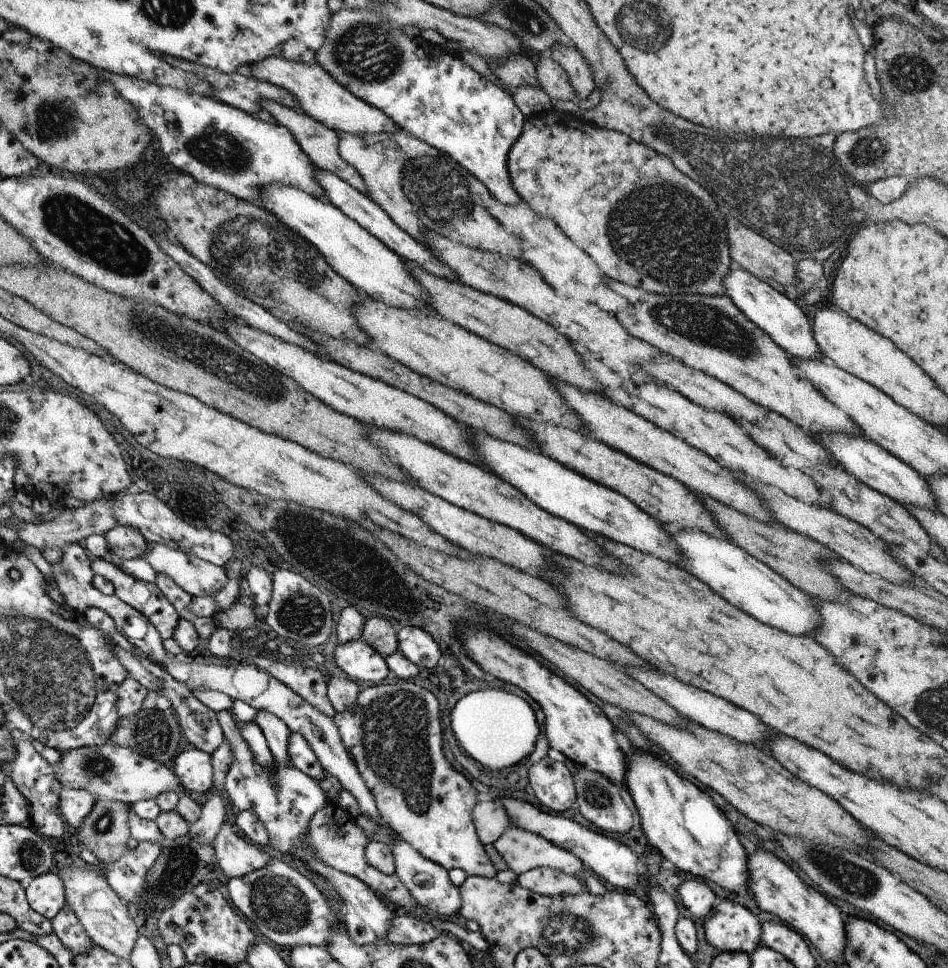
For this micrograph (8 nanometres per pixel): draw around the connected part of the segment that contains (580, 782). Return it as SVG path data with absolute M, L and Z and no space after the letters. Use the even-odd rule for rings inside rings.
M577 767L574 775L574 788L576 789L576 802L578 810L590 824L600 828L604 834L626 834L634 824L634 811L628 798L623 794L623 789L618 782L608 780L600 772L590 768Z

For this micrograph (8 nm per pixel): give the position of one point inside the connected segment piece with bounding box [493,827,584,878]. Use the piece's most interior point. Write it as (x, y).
(523, 850)

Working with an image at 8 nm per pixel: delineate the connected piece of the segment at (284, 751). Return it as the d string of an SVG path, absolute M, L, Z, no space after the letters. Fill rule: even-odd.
M257 709L256 712L258 714L256 714L255 724L264 733L268 748L275 758L276 764L278 766L282 766L282 764L293 766L289 755L289 740L292 734L289 725L281 717L277 717L270 712Z

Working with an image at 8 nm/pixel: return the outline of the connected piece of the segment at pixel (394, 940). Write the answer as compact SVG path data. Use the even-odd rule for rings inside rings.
M398 912L394 914L392 926L388 928L386 941L395 945L423 945L439 935L427 919Z

